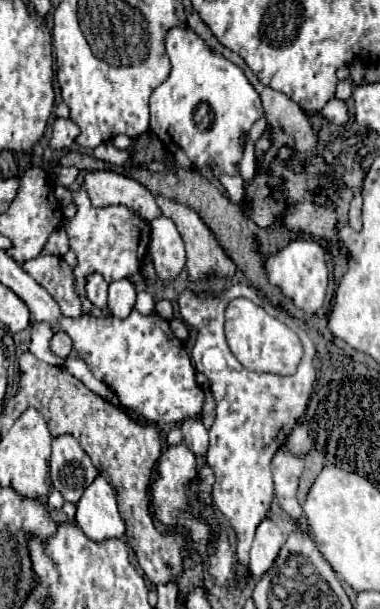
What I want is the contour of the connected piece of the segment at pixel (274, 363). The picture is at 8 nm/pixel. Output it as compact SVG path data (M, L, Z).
M236 298L226 310L226 340L238 362L252 372L270 372L278 376L290 376L296 372L302 358L302 342L298 334L284 322L266 314L258 304Z

